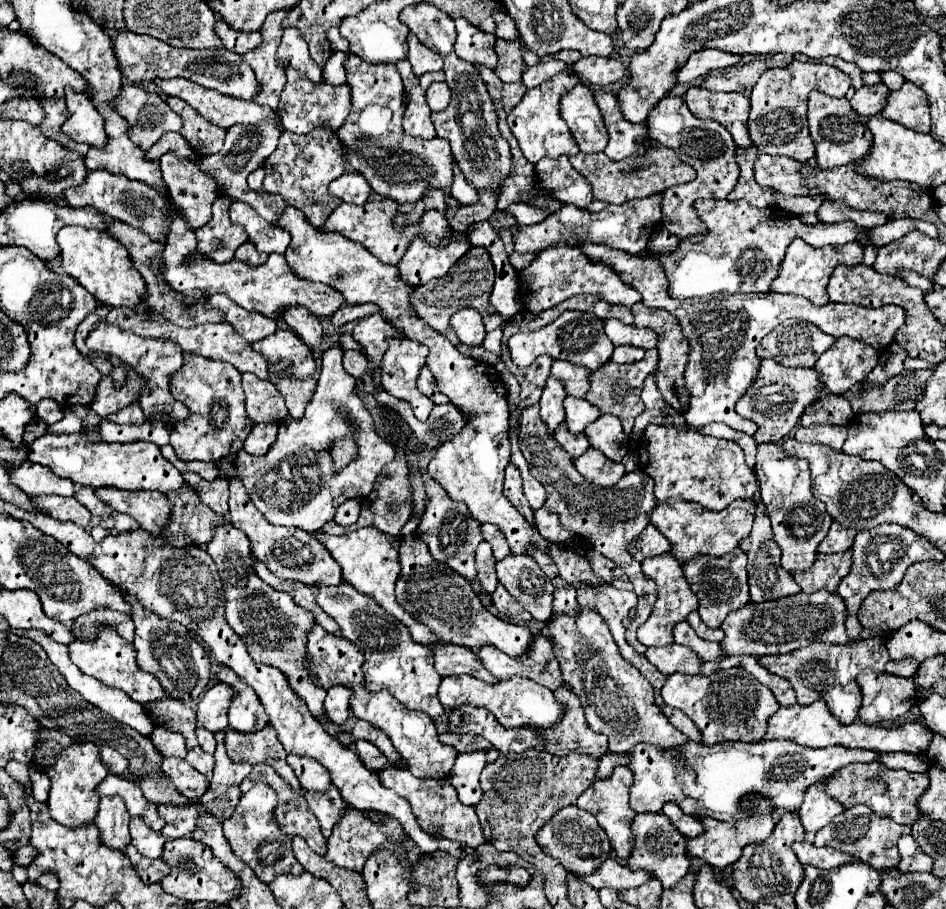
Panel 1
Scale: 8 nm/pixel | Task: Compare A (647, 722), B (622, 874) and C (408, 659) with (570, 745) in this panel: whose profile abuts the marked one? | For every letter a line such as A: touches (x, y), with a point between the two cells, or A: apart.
A: touches (585, 716)
B: apart
C: apart

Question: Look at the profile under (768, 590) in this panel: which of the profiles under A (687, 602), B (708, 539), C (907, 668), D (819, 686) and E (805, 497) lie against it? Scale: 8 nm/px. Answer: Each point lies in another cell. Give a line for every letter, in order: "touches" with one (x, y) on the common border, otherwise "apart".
A: apart
B: touches (751, 526)
C: apart
D: apart
E: touches (774, 539)

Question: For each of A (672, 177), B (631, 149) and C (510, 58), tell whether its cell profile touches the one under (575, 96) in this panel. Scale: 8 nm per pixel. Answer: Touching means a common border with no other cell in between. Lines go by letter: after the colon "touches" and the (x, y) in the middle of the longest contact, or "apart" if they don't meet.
A: touches (591, 153)
B: touches (601, 119)
C: apart

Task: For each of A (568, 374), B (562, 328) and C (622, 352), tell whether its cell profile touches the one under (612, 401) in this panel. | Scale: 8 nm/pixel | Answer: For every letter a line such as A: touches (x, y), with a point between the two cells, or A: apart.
A: touches (589, 384)
B: touches (602, 365)
C: touches (628, 362)

